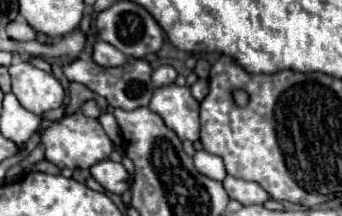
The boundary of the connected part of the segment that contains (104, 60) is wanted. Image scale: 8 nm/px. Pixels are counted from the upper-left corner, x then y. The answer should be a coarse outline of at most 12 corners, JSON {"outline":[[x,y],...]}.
{"outline":[[96,41],[92,59],[102,67],[128,61],[114,45]]}

